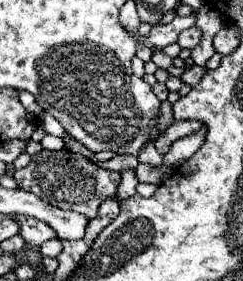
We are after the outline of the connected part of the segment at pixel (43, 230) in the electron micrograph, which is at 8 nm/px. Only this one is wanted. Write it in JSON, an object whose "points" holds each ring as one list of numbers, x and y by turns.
{"points":[[16,216,16,220,20,222,20,234,22,234,22,238,28,244,32,244,32,246,40,246,46,240,56,238,54,230,46,222,42,222,42,220,34,220,32,216]]}

